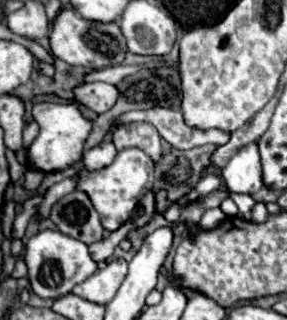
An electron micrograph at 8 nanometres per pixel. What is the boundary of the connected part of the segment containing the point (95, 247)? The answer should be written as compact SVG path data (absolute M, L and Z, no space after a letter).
M110 233L108 237L104 237L102 241L98 241L98 243L92 243L90 245L90 255L92 255L92 259L94 261L108 261L110 257L112 257L112 253L114 253L114 249L118 247L118 243L120 243L120 237L116 237L114 233Z

